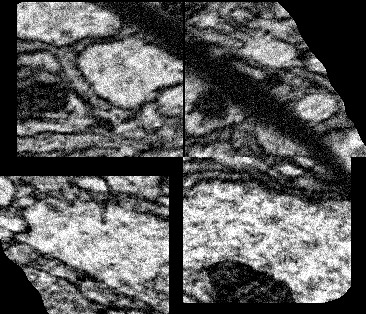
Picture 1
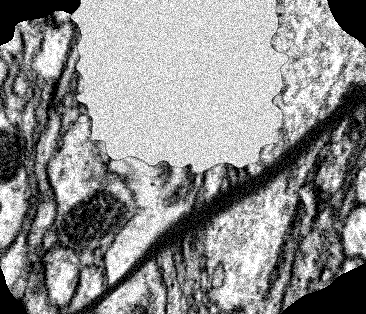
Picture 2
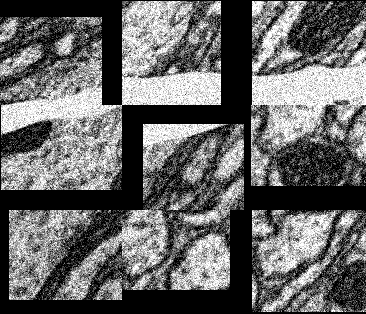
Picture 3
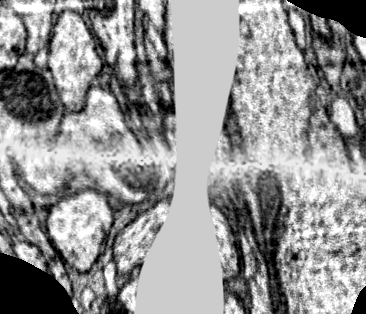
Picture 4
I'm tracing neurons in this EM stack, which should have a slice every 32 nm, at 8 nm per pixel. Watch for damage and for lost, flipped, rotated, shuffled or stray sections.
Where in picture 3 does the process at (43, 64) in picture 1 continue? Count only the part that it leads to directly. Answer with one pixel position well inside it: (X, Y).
(349, 43)

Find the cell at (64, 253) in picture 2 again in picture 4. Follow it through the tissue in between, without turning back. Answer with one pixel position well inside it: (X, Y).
(5, 44)

